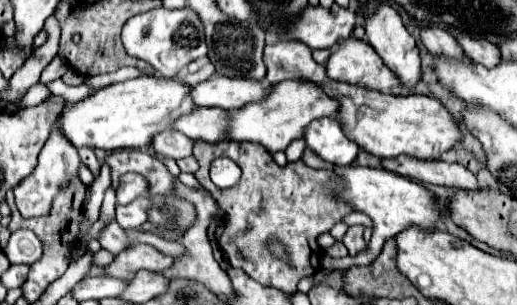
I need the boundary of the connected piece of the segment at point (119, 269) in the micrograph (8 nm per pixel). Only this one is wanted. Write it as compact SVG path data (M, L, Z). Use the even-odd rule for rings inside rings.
M132 243L124 251L120 251L114 261L106 267L102 267L102 275L116 277L116 279L128 279L140 269L148 271L162 271L174 263L174 257L162 255L158 249L144 245L144 243Z

